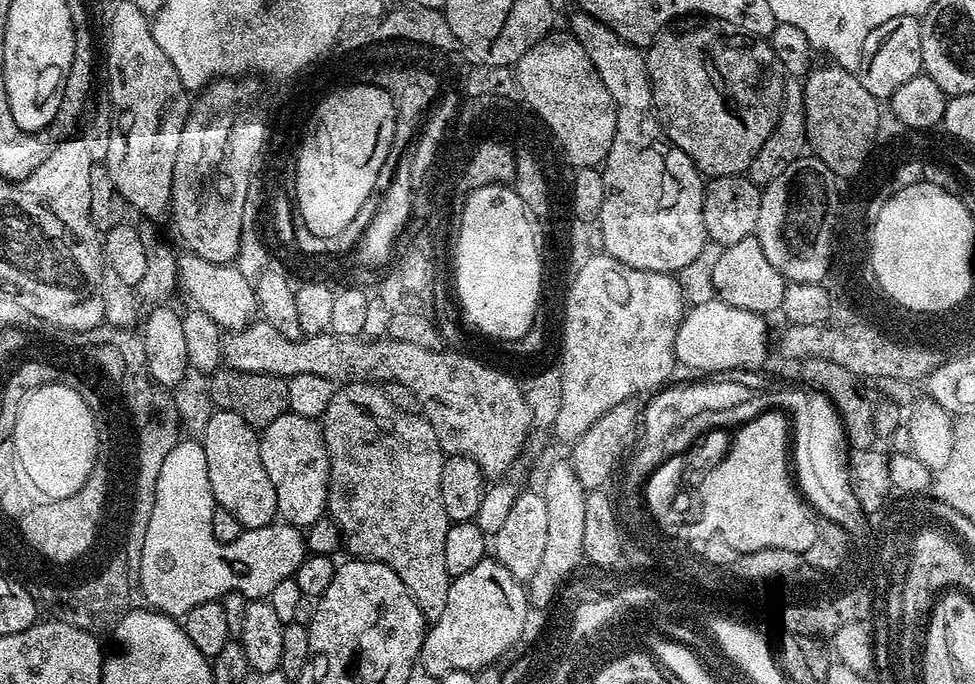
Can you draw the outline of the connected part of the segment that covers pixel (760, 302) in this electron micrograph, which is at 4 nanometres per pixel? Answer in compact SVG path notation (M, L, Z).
M755 235L742 238L742 242L734 242L734 246L725 248L722 258L718 258L718 266L714 268L712 282L719 303L761 314L775 313L779 309L786 287L784 275L774 270L770 258L766 258L766 250L762 250Z

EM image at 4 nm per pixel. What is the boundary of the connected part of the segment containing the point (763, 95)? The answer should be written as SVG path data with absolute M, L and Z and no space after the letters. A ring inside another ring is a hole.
M692 28L689 32L672 31L660 32L656 39L646 48L648 81L652 87L652 107L657 120L660 122L660 127L664 130L664 135L668 138L669 145L677 153L683 154L687 159L691 160L692 165L696 167L696 171L700 173L701 177L739 176L747 173L750 162L754 162L754 154L758 154L758 150L762 150L762 142L766 142L766 138L770 138L770 134L776 129L776 124L780 120L781 112L786 107L786 97L784 95L786 73L782 62L776 57L771 46L764 46L764 48L736 48L735 42L728 40L725 42L724 48L700 48L700 32L698 29Z

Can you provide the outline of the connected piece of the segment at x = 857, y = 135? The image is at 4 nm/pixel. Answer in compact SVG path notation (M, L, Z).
M831 66L832 68L816 68L808 77L803 77L802 80L802 111L804 114L804 134L806 137L806 144L813 148L815 159L821 160L823 164L828 167L828 169L833 172L835 169L840 169L840 171L853 171L856 169L856 164L860 156L864 156L864 144L868 143L869 139L872 136L872 128L874 126L874 121L882 115L882 108L878 101L872 97L870 90L866 90L866 86L862 86L859 75L854 72L847 72L845 68L839 66Z

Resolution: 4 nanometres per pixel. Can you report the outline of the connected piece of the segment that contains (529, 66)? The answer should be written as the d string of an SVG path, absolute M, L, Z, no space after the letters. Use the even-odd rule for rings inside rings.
M567 31L549 34L539 43L535 52L530 52L524 57L520 65L519 85L523 89L524 96L531 101L531 106L536 108L548 120L548 125L555 128L555 132L564 144L565 152L576 164L588 164L591 168L603 165L608 156L610 146L614 142L614 130L616 129L616 107L610 90L602 82L594 62L582 50L580 43Z

